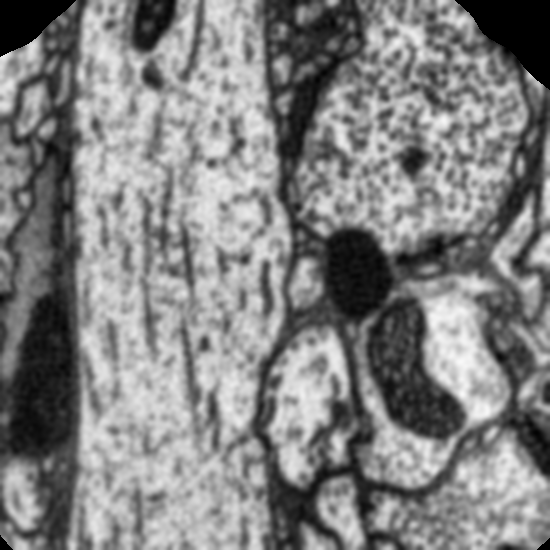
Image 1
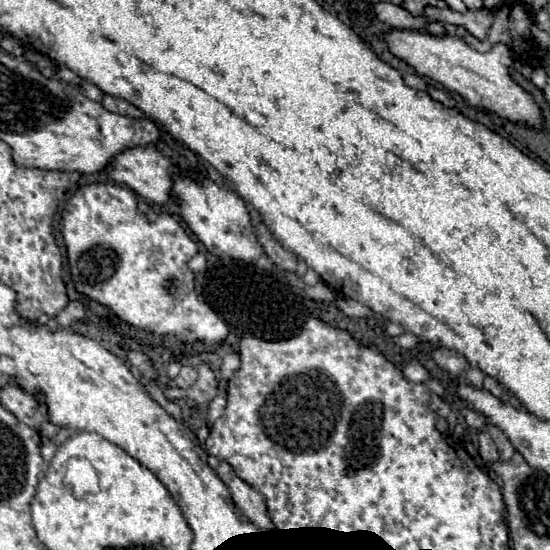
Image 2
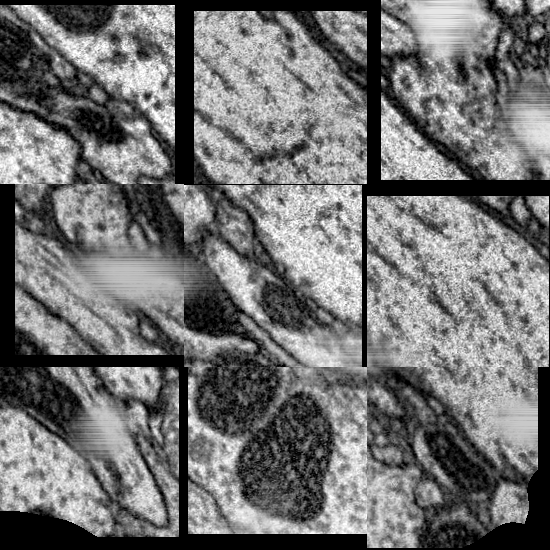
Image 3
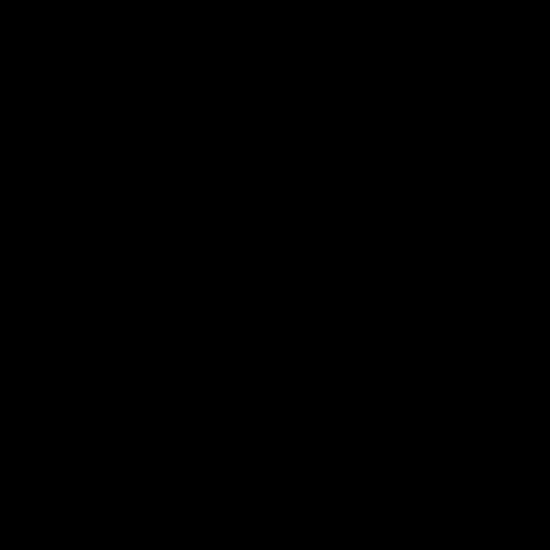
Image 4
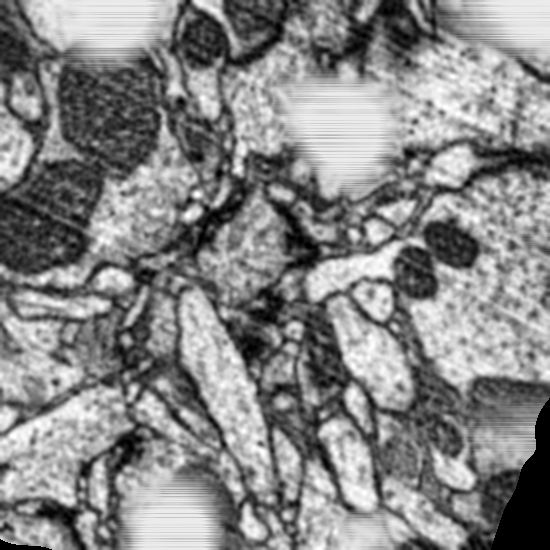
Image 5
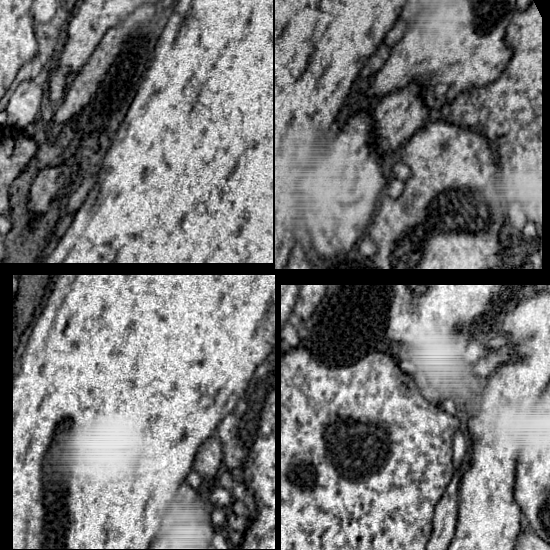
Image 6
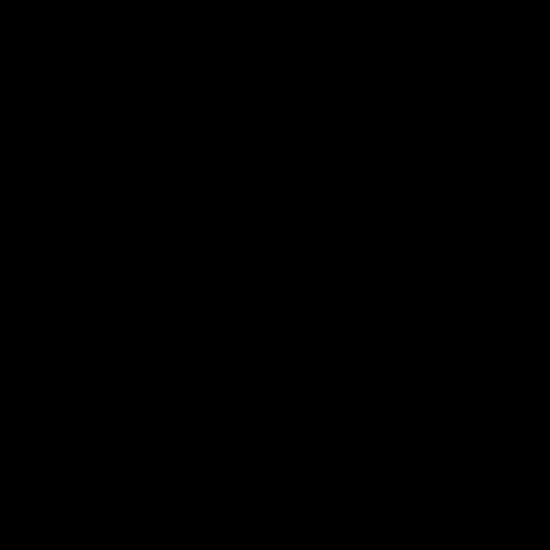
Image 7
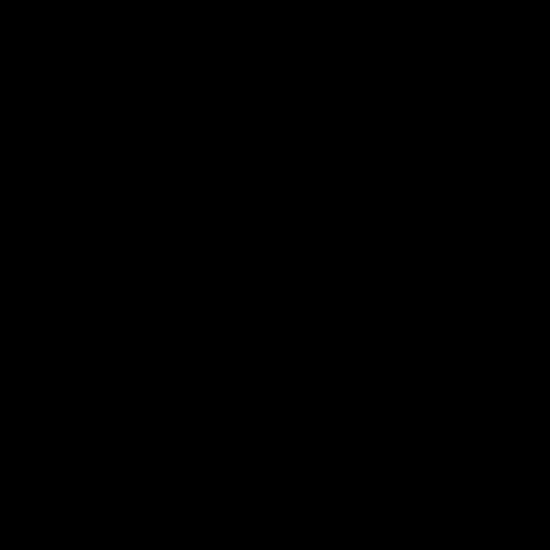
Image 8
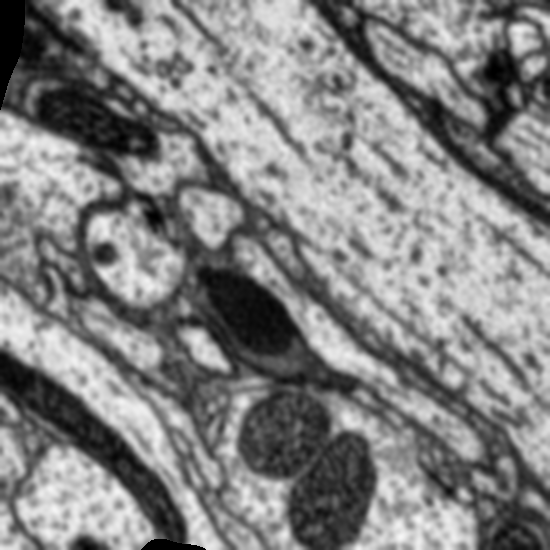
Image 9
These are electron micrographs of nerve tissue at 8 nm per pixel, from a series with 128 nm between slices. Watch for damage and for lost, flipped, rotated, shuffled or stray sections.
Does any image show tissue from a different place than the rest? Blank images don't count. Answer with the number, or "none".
5

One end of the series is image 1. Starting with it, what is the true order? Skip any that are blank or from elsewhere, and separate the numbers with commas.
1, 6, 2, 9, 3

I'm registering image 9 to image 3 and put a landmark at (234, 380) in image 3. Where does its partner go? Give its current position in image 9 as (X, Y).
(277, 422)

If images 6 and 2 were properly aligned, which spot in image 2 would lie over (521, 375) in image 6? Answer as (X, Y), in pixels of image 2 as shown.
(127, 424)

